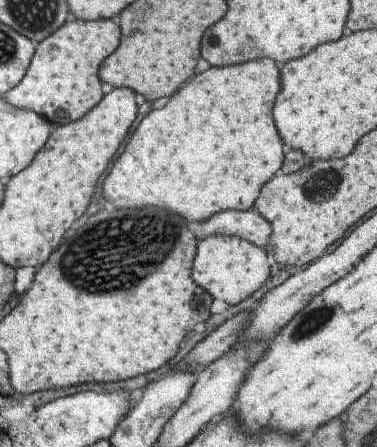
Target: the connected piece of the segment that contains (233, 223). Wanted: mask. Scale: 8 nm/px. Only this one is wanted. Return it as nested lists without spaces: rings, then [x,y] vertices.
[[[226,210],[207,217],[205,220],[186,224],[196,240],[196,244],[208,236],[236,236],[250,242],[253,246],[263,249],[268,243],[270,224],[255,210]]]

